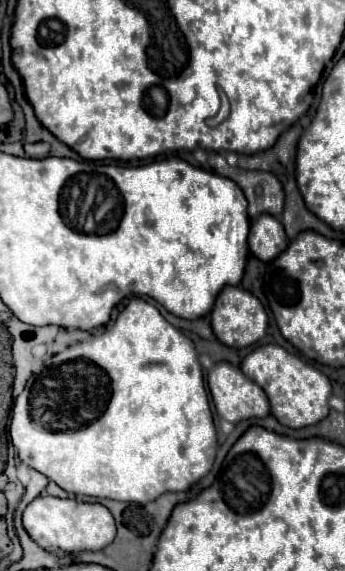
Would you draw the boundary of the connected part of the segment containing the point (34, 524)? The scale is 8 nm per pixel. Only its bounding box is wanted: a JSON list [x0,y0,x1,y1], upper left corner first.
[23,495,117,555]

